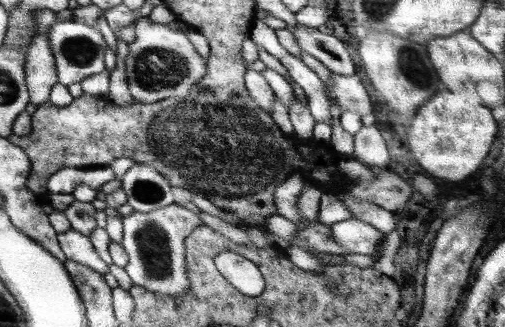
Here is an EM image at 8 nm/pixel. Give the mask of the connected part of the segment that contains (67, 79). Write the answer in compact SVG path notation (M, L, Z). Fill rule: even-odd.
M67 19L62 23L52 25L48 28L48 32L48 44L50 44L50 50L54 54L58 83L68 86L105 70L107 43L97 25L88 26L88 24L82 24L78 20Z

